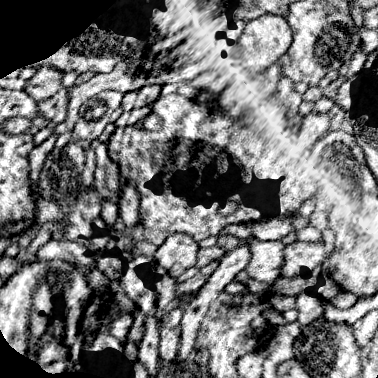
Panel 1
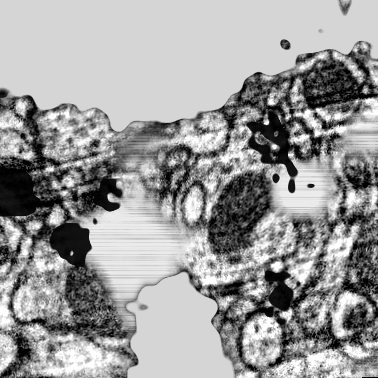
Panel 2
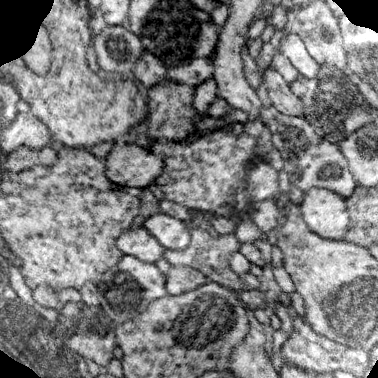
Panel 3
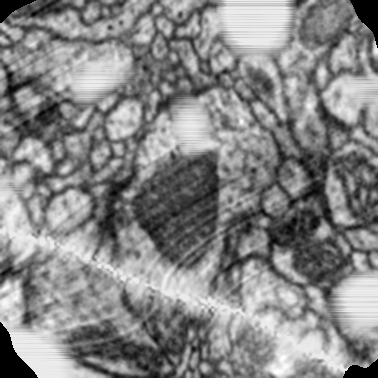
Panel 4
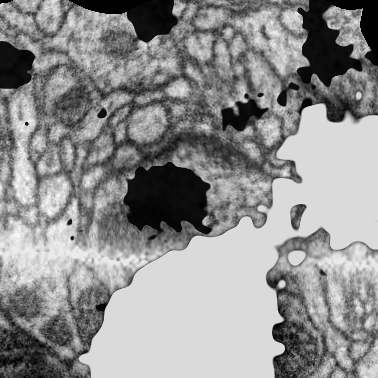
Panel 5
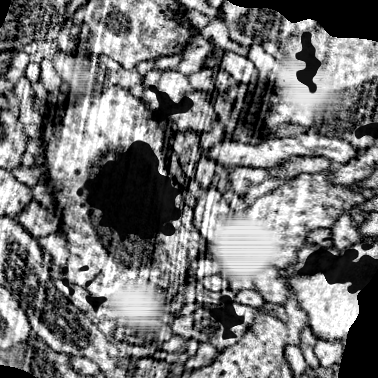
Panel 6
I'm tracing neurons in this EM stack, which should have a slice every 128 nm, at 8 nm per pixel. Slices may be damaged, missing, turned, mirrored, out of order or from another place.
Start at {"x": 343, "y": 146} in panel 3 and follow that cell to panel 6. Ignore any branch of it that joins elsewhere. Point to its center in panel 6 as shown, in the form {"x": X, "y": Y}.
{"x": 16, "y": 328}

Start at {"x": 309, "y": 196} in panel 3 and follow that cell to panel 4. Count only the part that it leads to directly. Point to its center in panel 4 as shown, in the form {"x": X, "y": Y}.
{"x": 262, "y": 287}

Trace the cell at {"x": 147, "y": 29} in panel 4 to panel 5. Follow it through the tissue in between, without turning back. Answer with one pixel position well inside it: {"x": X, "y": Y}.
{"x": 199, "y": 45}

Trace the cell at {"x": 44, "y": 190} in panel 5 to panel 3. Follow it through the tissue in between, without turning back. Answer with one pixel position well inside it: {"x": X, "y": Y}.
{"x": 138, "y": 242}

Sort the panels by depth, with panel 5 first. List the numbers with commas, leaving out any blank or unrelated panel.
5, 4, 6, 1, 2, 3

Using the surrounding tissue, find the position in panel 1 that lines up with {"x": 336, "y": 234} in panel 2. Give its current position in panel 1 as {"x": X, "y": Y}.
{"x": 154, "y": 79}

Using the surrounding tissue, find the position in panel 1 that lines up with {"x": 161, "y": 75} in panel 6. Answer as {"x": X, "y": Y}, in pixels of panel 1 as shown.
{"x": 316, "y": 254}

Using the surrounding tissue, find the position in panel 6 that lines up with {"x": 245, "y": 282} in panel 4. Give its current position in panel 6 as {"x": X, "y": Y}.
{"x": 16, "y": 181}

